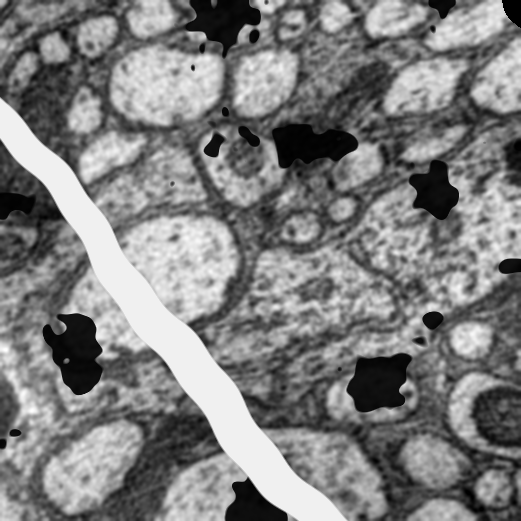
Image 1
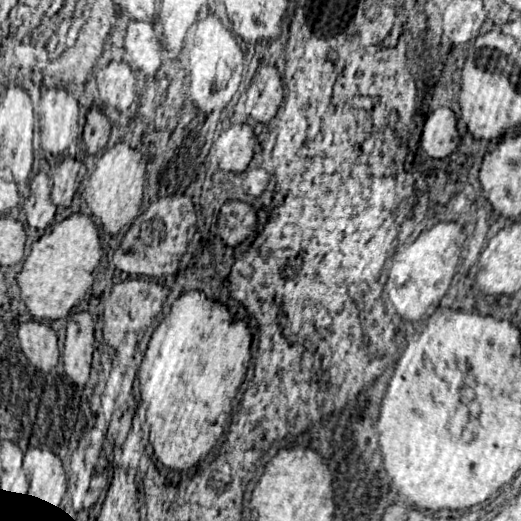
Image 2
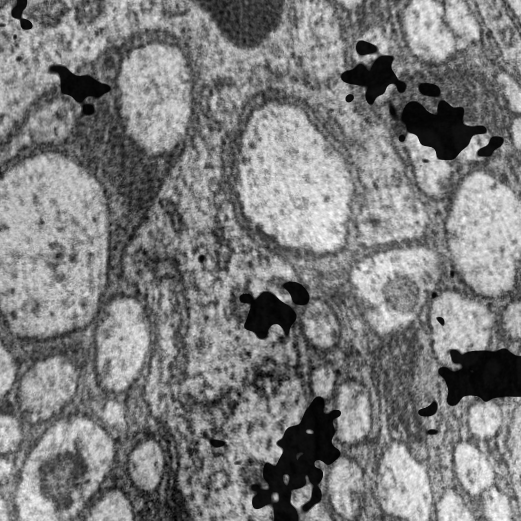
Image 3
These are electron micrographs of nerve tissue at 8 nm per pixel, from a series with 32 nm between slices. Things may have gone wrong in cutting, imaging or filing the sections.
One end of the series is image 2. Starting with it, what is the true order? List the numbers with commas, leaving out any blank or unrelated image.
2, 3, 1

